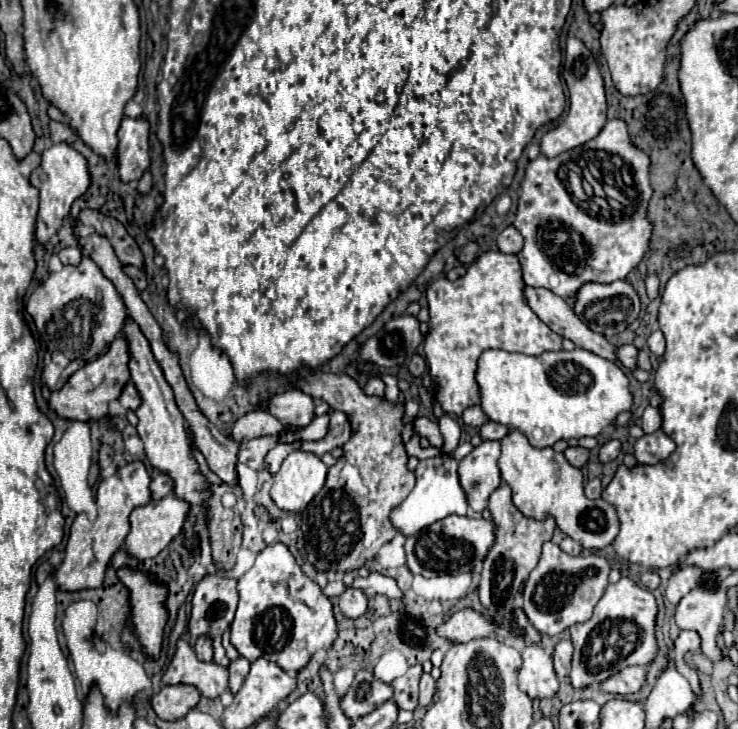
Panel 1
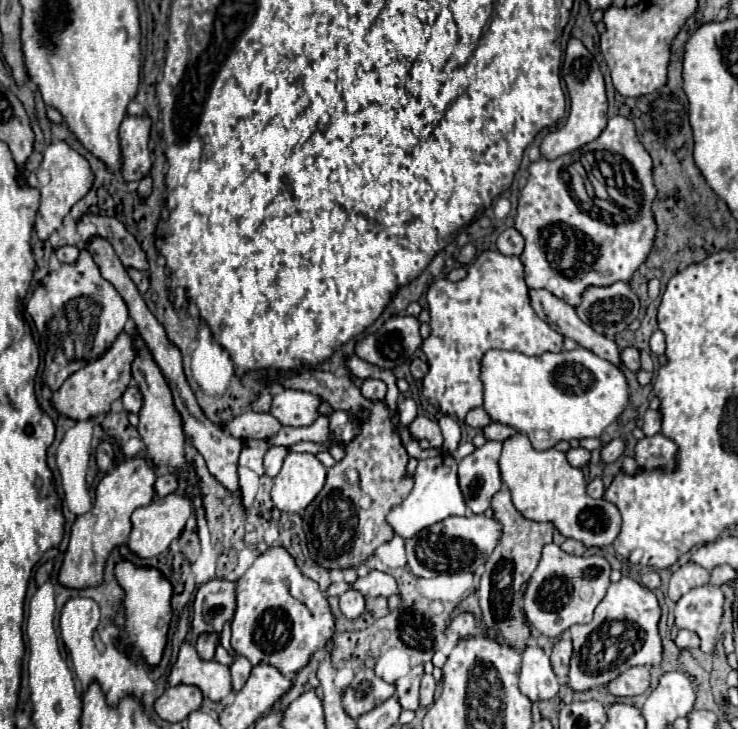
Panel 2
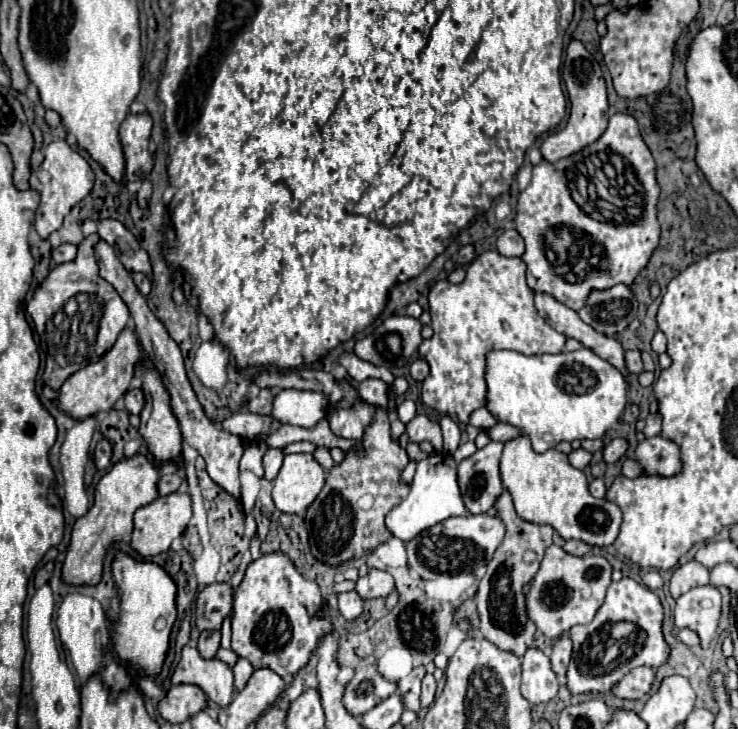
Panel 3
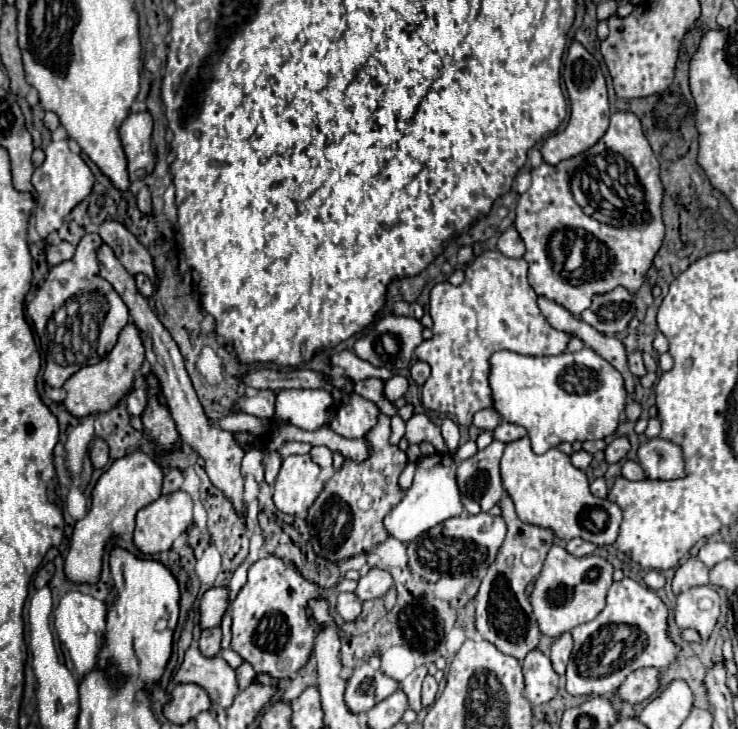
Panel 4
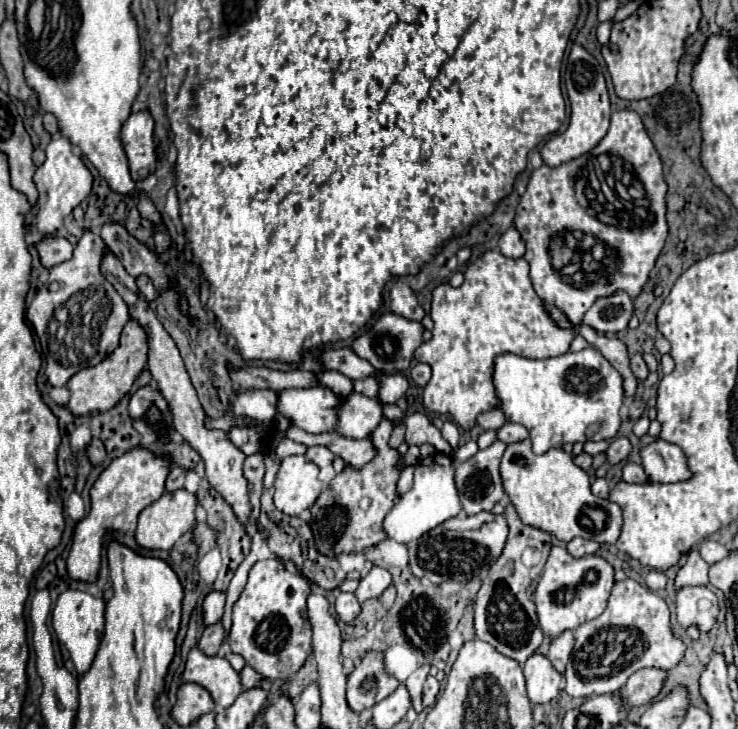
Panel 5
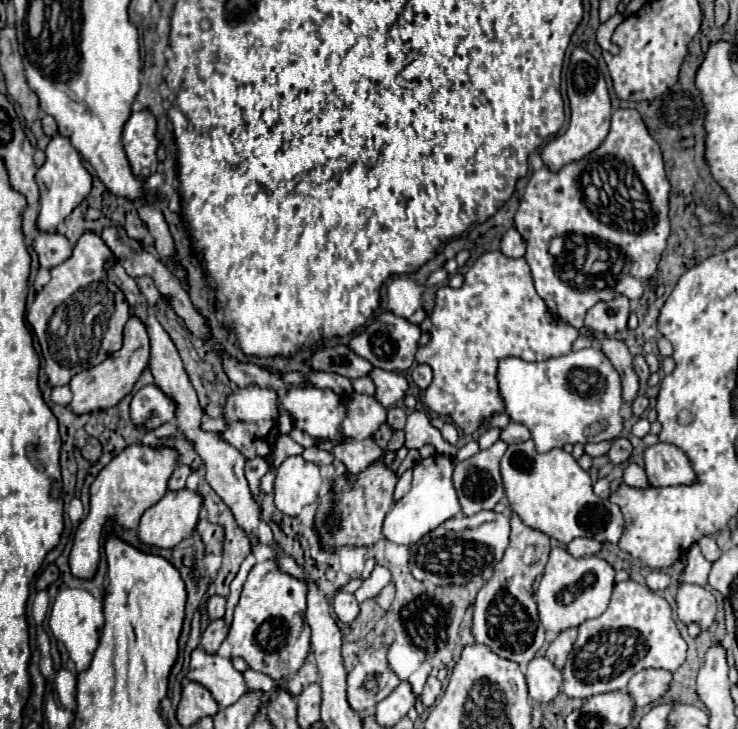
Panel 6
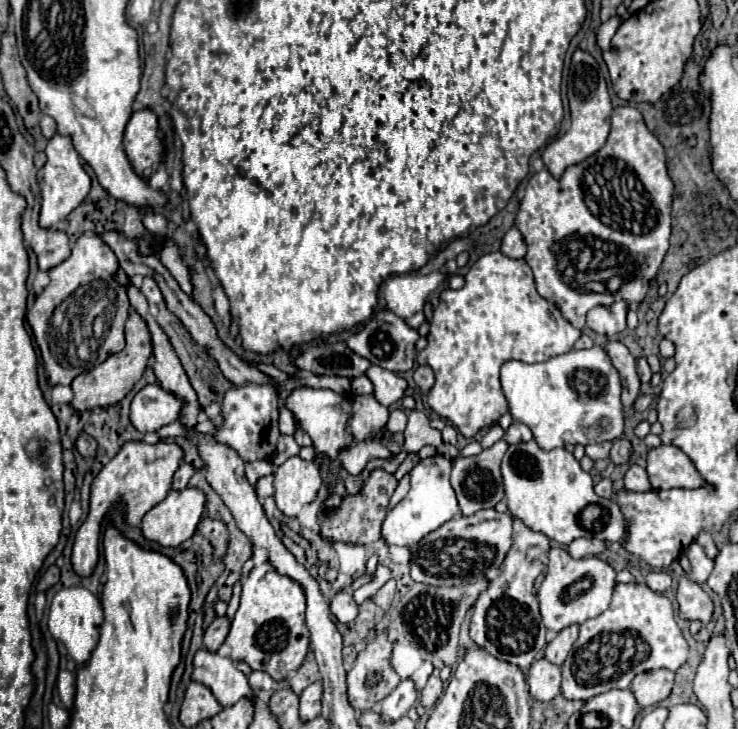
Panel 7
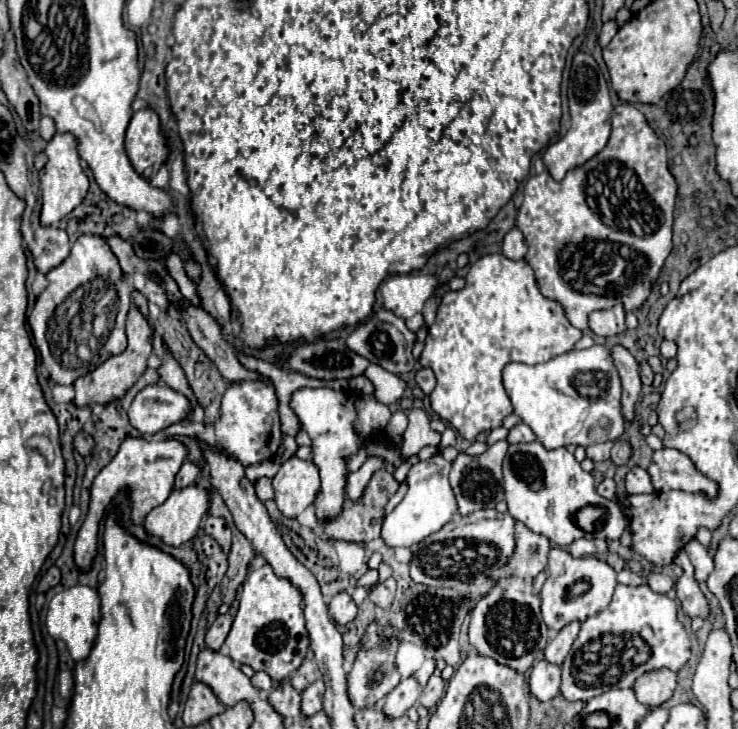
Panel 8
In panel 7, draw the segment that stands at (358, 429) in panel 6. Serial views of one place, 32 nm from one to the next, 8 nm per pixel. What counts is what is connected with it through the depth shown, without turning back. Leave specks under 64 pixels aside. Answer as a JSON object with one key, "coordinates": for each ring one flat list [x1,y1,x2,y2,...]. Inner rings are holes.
{"coordinates":[[354,396,352,410,354,416,348,426,356,440,374,438,382,428,386,428,390,412,374,396]]}

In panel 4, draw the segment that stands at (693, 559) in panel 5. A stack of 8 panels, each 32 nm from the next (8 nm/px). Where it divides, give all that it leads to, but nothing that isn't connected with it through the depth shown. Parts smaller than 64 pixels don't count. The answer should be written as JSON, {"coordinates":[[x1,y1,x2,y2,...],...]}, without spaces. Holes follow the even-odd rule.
{"coordinates":[[692,554,678,570,672,580,672,590,674,594,680,594,686,588,692,586,702,586,708,584,708,566,698,560,696,554]]}

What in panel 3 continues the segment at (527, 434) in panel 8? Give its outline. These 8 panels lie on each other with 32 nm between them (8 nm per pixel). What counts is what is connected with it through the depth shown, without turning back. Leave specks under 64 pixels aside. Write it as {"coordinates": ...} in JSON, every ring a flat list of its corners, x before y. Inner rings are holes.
{"coordinates":[[498,422,494,428,488,430,488,436,492,440,500,440,500,442,508,442,508,440,514,440,516,436,522,436,524,432,520,432,520,428,512,428,512,424,504,424,504,422]]}

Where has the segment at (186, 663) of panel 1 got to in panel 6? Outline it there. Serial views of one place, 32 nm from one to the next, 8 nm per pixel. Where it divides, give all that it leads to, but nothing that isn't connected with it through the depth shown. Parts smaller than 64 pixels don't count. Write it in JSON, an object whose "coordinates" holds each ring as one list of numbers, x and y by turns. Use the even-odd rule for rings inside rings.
{"coordinates":[[202,648,192,652,188,678,206,686,214,700,226,708,232,706,240,696,248,694,248,686,244,684,242,672,238,672,230,658,222,658,218,654,208,654]]}

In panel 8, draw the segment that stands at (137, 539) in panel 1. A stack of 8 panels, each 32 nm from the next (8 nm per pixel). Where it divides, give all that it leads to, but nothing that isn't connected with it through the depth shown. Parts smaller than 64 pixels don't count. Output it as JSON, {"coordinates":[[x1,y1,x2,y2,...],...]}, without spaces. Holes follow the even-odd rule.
{"coordinates":[[194,484,174,490,164,504,156,506,146,516,144,526,166,544,180,546,198,534,200,522,208,514,208,504,210,492,206,488]]}

